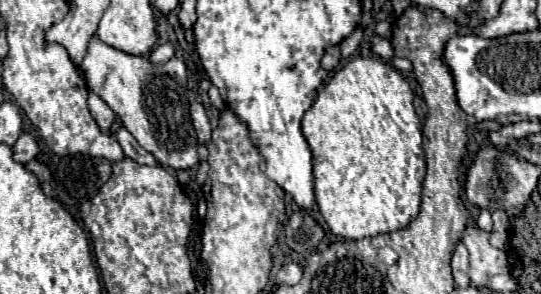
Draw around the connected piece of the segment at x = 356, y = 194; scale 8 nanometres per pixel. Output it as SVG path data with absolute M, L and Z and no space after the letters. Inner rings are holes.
M357 57L331 77L301 121L301 131L313 151L317 205L331 233L345 239L375 237L403 229L419 215L425 179L422 127L413 109L413 91L391 63L377 57Z

